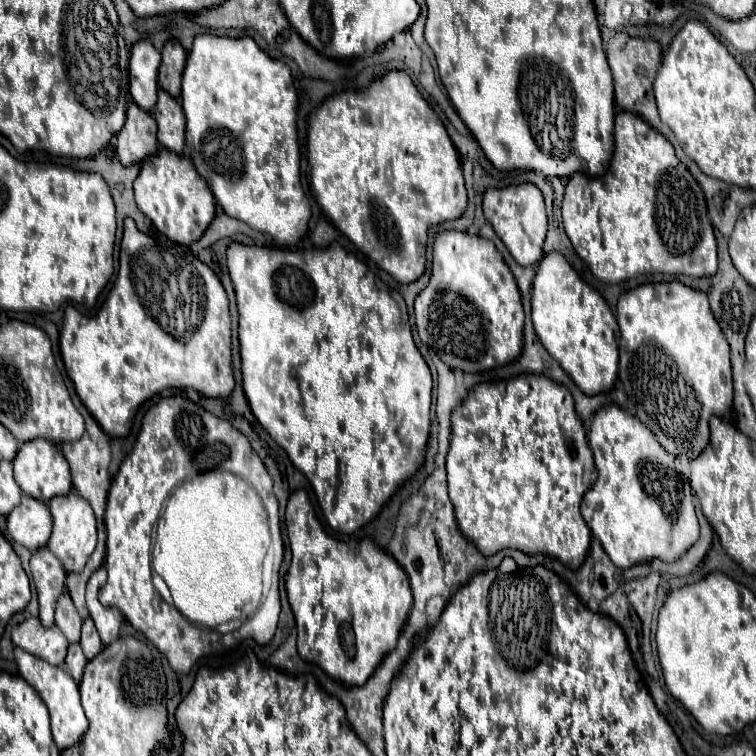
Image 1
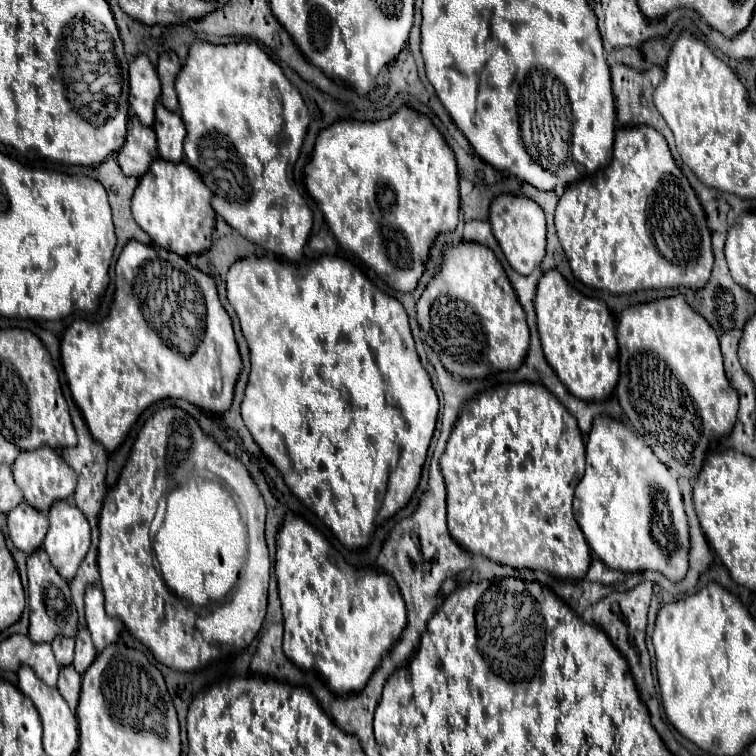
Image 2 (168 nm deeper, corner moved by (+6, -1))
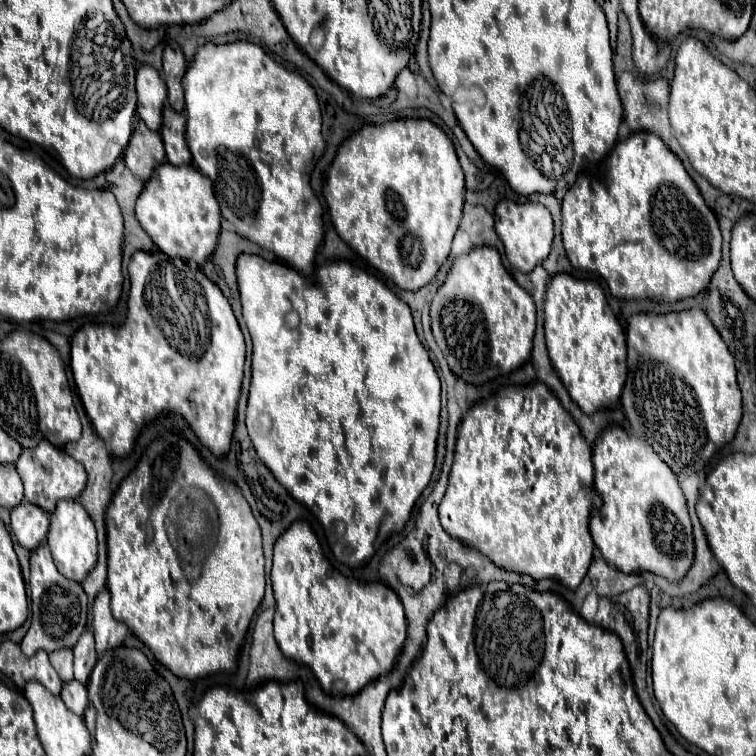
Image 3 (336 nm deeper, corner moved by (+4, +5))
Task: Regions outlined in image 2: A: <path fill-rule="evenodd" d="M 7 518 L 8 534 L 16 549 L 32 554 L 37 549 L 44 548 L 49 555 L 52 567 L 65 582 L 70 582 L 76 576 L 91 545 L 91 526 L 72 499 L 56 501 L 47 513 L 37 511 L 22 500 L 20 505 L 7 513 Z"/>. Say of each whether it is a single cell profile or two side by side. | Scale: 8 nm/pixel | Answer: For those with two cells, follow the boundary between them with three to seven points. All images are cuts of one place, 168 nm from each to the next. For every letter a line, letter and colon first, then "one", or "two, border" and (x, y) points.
A: two, border (47, 513), (48, 528), (41, 543), (42, 547)

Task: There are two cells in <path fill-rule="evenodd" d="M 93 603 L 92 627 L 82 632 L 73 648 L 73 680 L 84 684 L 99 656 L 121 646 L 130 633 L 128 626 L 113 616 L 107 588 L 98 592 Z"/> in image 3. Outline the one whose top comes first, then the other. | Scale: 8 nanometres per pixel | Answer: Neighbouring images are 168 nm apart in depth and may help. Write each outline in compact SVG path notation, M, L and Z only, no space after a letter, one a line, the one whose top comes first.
M107 588L98 592L93 603L94 620L90 630L95 638L96 652L101 655L121 646L130 630L124 622L117 621L113 616L111 596Z
M92 630L83 631L73 648L73 680L86 684L99 656Z

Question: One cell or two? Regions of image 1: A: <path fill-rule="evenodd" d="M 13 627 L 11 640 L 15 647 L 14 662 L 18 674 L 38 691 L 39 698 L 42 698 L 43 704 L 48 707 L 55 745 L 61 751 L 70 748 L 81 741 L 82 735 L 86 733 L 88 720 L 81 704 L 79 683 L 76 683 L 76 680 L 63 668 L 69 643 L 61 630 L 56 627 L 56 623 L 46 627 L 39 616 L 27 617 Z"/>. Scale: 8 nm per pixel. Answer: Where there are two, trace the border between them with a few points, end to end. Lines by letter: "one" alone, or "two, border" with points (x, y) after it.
A: two, border (15, 647), (22, 647), (51, 664), (62, 665)

